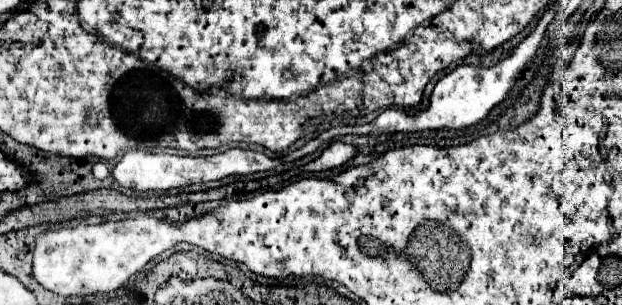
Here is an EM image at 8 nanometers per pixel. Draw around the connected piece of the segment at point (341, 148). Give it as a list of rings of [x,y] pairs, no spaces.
[[[334,141],[318,159],[312,161],[312,171],[328,171],[334,167],[342,167],[352,157],[356,157],[356,153],[358,153],[358,149],[354,145]]]

